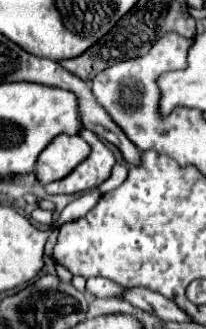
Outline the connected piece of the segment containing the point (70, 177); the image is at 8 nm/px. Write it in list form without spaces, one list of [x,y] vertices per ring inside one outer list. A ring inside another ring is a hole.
[[[82,129],[80,137],[84,137],[92,153],[86,161],[82,161],[72,173],[68,173],[64,179],[48,183],[44,189],[48,195],[72,195],[72,193],[82,193],[100,187],[112,173],[114,167],[114,155],[112,151],[92,133]]]

